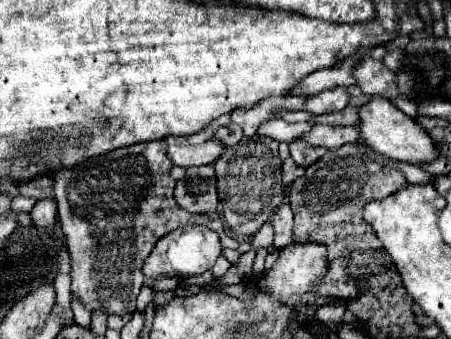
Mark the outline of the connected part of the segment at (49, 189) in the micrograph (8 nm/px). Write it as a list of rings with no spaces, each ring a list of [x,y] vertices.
[[[47,176],[47,178],[33,178],[29,182],[21,182],[17,184],[19,192],[23,196],[29,196],[29,198],[35,198],[35,200],[45,200],[49,196],[53,196],[53,178]]]

